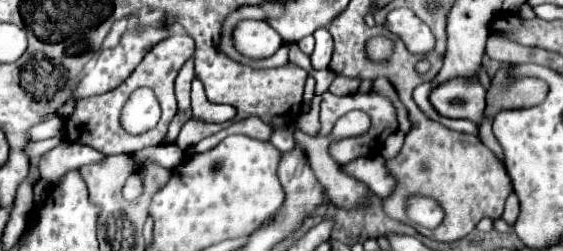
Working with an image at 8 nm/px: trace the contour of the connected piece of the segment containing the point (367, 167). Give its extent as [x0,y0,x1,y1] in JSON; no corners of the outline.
[343,155,395,199]

